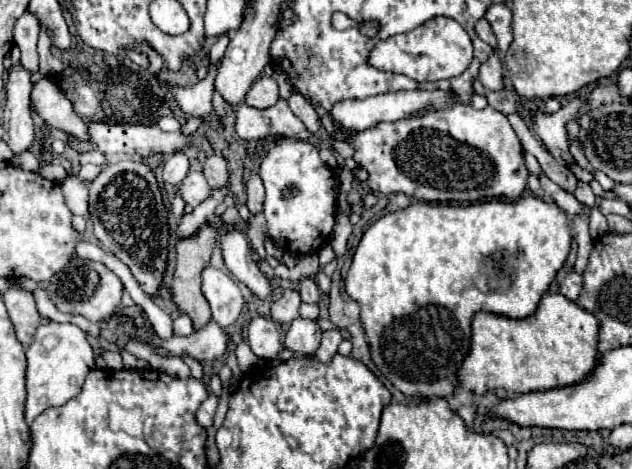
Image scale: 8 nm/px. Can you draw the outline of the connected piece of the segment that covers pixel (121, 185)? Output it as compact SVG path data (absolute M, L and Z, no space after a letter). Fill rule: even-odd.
M132 159L106 167L90 185L90 215L96 237L128 265L144 293L156 295L166 269L168 223L154 173Z

